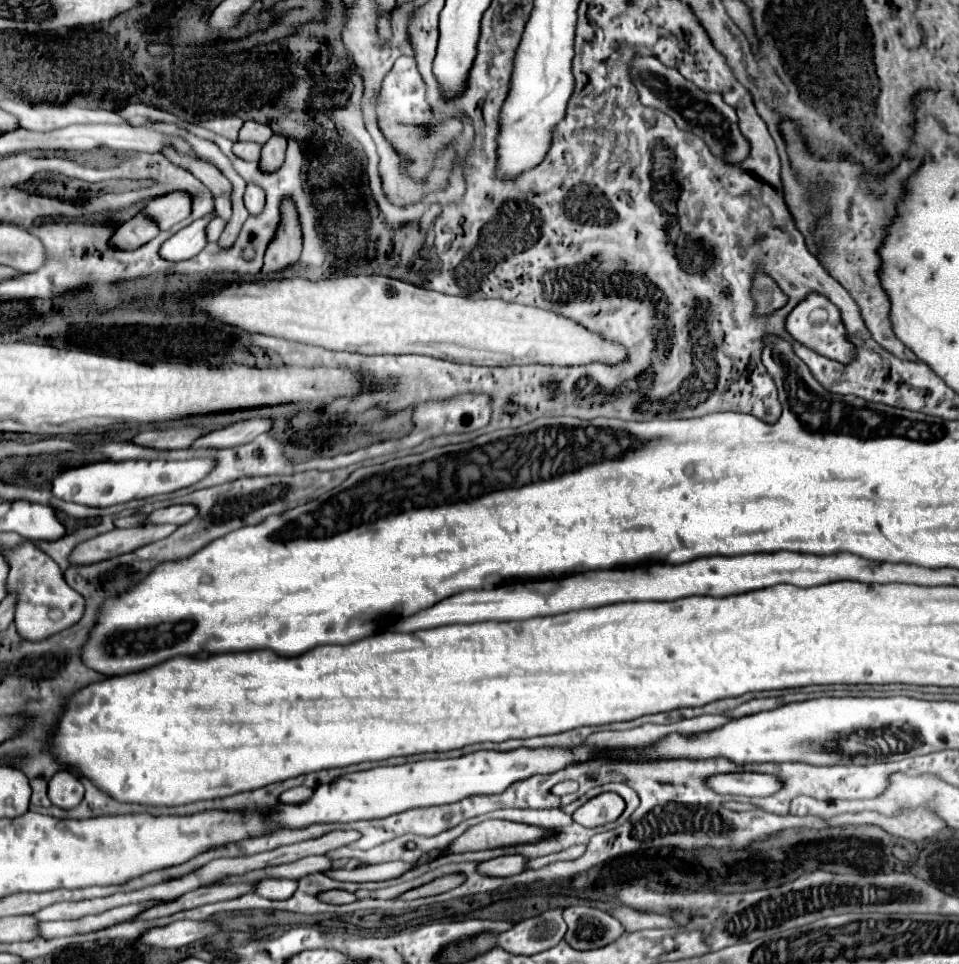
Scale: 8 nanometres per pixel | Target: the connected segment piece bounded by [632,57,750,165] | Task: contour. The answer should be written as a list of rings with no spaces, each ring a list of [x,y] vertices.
[[[656,57],[634,59],[632,61],[632,79],[640,93],[640,101],[646,107],[656,107],[656,109],[668,113],[680,129],[694,131],[698,137],[702,137],[706,141],[706,145],[710,147],[710,151],[716,157],[726,159],[732,165],[742,163],[748,157],[750,145],[738,129],[738,117],[736,117],[734,109],[722,101],[722,95],[700,91],[694,83],[686,81],[676,69],[664,67]]]

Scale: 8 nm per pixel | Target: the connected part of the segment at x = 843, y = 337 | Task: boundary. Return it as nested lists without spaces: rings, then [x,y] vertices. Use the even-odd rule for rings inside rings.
[[[810,293],[806,295],[806,299],[802,299],[786,317],[784,321],[784,327],[786,331],[792,335],[792,339],[796,339],[798,343],[802,343],[804,347],[810,347],[812,351],[818,351],[818,355],[826,355],[828,359],[834,359],[838,363],[852,363],[856,359],[856,347],[854,343],[848,341],[848,335],[846,335],[846,327],[842,323],[842,317],[840,317],[840,311],[834,303],[830,303],[826,297],[818,295],[818,293]],[[814,311],[826,311],[826,319],[816,319],[814,317]]]

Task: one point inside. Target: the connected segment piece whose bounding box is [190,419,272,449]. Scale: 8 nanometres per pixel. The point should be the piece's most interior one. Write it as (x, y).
(244, 432)

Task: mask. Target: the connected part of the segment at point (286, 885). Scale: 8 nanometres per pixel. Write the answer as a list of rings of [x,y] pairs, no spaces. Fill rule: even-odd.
[[[264,879],[260,881],[256,893],[266,899],[290,899],[298,889],[296,879]]]

